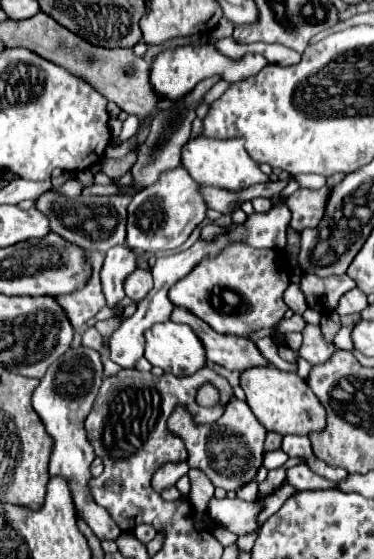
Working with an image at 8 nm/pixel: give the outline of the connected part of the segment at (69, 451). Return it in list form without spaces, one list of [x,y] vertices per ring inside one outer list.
[[[76,345],[66,355],[62,355],[56,363],[52,363],[48,367],[46,375],[42,377],[40,385],[36,387],[36,391],[32,395],[32,407],[38,413],[38,417],[42,419],[48,435],[54,439],[54,451],[50,457],[50,475],[62,475],[68,481],[68,487],[74,495],[76,509],[86,519],[86,523],[90,525],[94,535],[102,541],[104,539],[116,541],[116,537],[122,531],[118,529],[114,519],[110,519],[110,515],[92,501],[92,497],[88,493],[88,481],[92,479],[88,467],[96,455],[94,455],[94,449],[90,445],[88,437],[86,437],[84,421],[92,409],[94,397],[98,395],[102,375],[104,375],[104,369],[102,369],[98,351],[84,347],[84,345]]]

